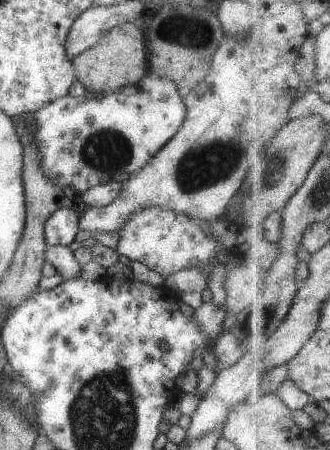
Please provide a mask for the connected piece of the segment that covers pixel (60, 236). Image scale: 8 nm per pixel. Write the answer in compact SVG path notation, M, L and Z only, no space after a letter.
M59 208L43 222L43 239L46 245L67 246L78 232L78 216L69 208Z

